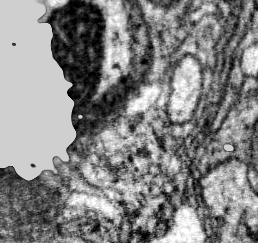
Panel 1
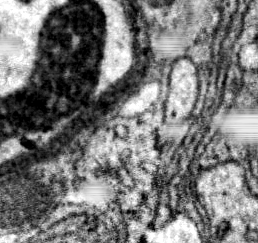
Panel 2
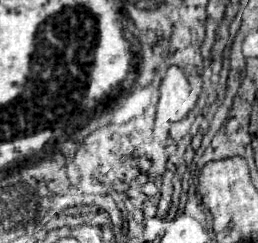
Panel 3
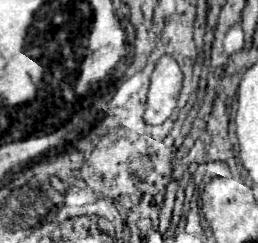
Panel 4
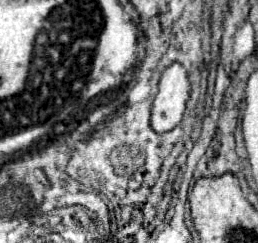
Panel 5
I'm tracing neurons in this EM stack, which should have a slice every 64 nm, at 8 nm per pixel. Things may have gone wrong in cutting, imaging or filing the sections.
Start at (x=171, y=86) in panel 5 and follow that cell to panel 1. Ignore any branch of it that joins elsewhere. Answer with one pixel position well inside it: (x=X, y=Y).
(x=187, y=88)

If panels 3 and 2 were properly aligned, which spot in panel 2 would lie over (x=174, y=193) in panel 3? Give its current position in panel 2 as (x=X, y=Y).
(x=168, y=200)

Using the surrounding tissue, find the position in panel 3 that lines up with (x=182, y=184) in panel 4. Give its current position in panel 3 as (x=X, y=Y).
(x=177, y=171)

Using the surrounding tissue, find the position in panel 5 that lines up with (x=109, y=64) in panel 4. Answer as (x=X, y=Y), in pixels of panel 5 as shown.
(x=120, y=70)

